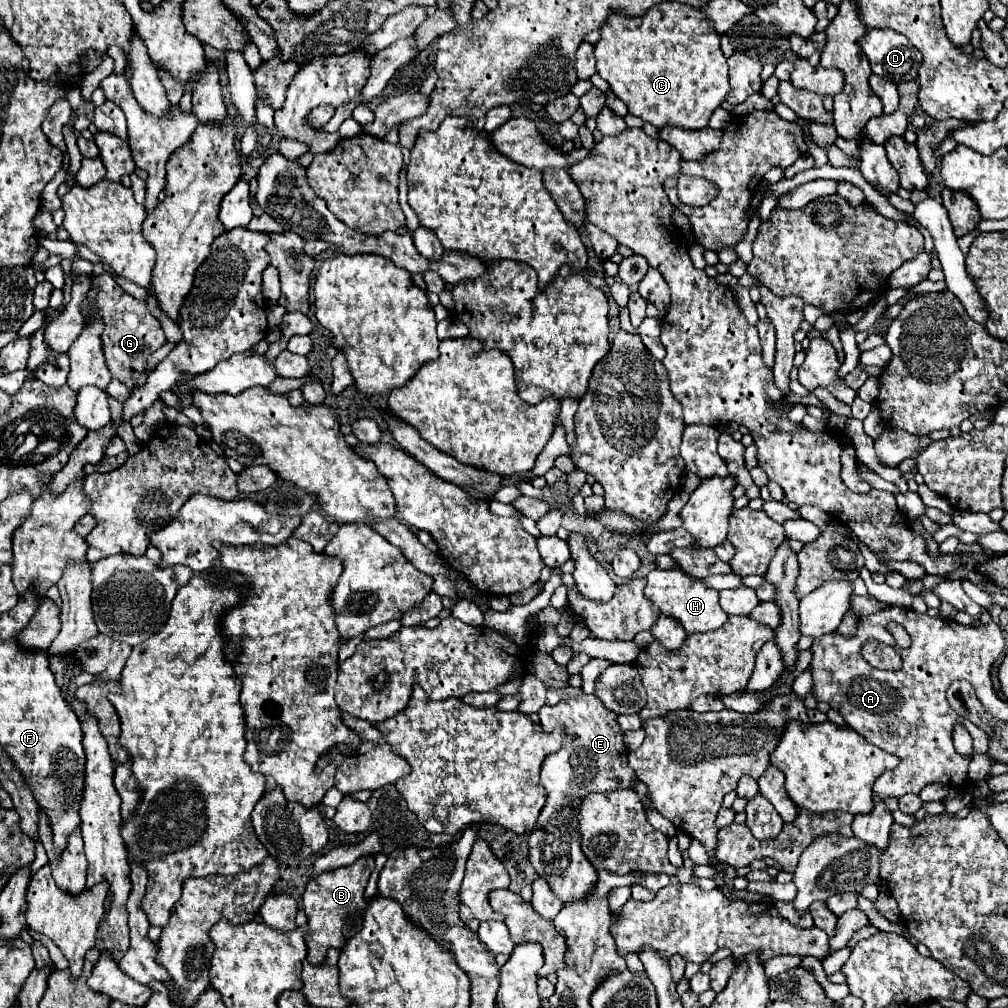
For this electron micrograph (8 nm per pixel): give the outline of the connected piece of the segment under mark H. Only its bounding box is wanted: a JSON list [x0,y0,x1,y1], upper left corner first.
[646,569,728,633]

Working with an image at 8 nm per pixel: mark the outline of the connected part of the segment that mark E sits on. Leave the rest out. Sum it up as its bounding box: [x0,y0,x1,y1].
[530,693,636,901]

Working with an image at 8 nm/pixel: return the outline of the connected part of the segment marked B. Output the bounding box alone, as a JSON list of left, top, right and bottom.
[302,857,374,963]

